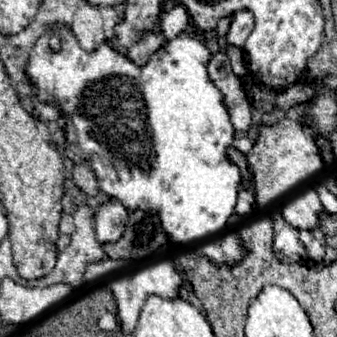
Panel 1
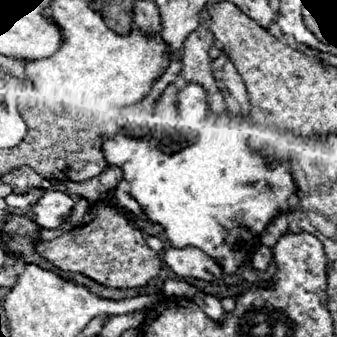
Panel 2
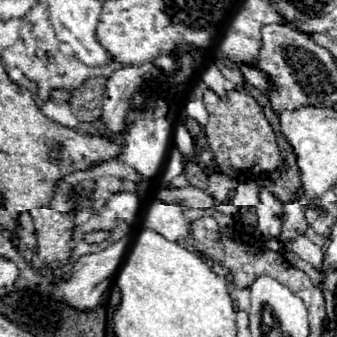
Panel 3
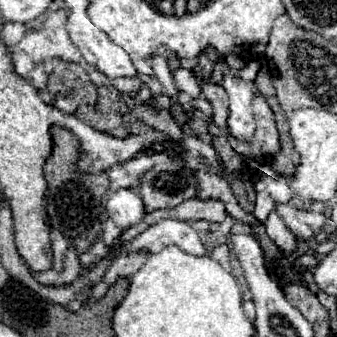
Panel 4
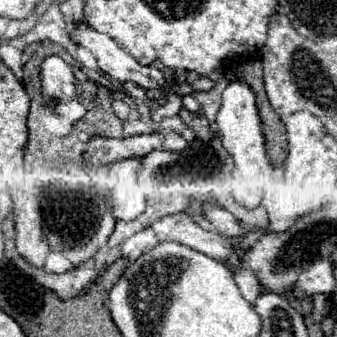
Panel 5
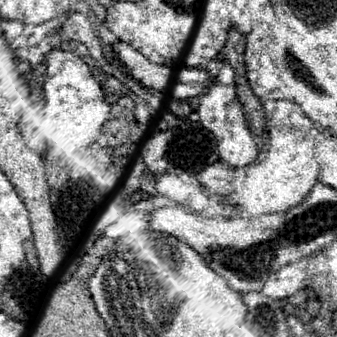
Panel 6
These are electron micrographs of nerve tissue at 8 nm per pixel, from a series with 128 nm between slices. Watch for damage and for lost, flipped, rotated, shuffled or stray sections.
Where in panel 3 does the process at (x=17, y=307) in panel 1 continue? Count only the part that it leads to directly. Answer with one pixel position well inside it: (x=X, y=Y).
(x=88, y=280)

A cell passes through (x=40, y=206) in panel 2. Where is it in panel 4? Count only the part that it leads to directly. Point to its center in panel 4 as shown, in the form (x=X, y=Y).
(x=265, y=205)

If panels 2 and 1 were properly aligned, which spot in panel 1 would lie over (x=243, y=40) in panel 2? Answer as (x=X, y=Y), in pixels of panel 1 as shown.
(x=33, y=232)

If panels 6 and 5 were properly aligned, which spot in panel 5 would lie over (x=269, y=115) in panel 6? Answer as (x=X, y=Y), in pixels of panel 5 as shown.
(x=281, y=127)

